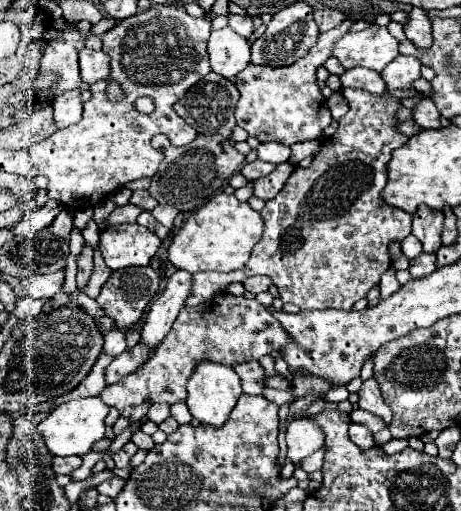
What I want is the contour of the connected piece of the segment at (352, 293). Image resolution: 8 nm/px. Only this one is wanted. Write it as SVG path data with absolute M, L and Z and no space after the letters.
M344 88L344 90L342 90L342 96L348 100L350 110L346 112L346 116L342 116L342 118L338 120L338 130L336 130L336 134L330 138L330 144L322 144L322 146L320 146L320 152L312 158L312 164L310 164L308 168L296 166L294 172L290 174L290 178L286 180L284 188L280 190L280 194L278 194L274 200L266 202L264 210L260 212L260 216L262 216L262 220L264 220L264 232L262 232L260 242L256 242L256 246L252 248L252 254L250 254L248 264L244 264L240 270L226 272L226 274L224 274L224 272L196 272L196 274L192 274L190 296L186 298L186 304L184 304L184 306L198 306L200 302L206 302L206 300L210 300L214 294L222 292L230 282L242 282L242 278L246 278L246 276L264 274L264 276L272 278L272 282L276 284L282 302L296 304L296 306L300 306L300 308L304 308L304 310L324 310L324 308L352 310L352 306L354 306L360 298L366 298L368 290L374 288L374 286L380 282L380 276L390 268L390 250L388 250L388 246L390 246L392 242L396 242L396 240L398 240L398 242L404 240L404 238L412 232L412 214L406 214L404 210L398 210L398 208L388 206L388 204L384 202L384 198L380 196L380 192L382 192L382 188L384 188L384 184L386 184L386 162L390 160L392 150L396 150L396 148L400 148L400 146L406 144L408 136L404 136L404 134L400 134L400 132L396 130L394 114L396 114L396 110L400 108L400 104L398 104L396 98L392 98L392 96L380 98L380 96L374 96L374 94L370 94L370 92L354 90L354 88Z

